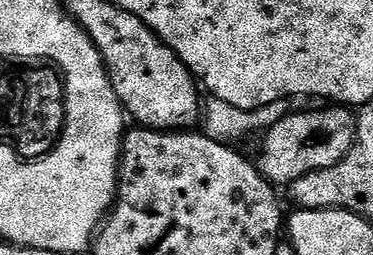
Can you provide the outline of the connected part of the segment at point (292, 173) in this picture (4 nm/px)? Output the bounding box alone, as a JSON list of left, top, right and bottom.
[255,106,357,186]

